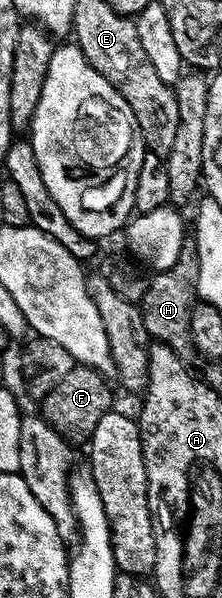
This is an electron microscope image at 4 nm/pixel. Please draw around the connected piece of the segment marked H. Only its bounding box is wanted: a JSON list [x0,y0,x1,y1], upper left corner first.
[139,241,199,360]

